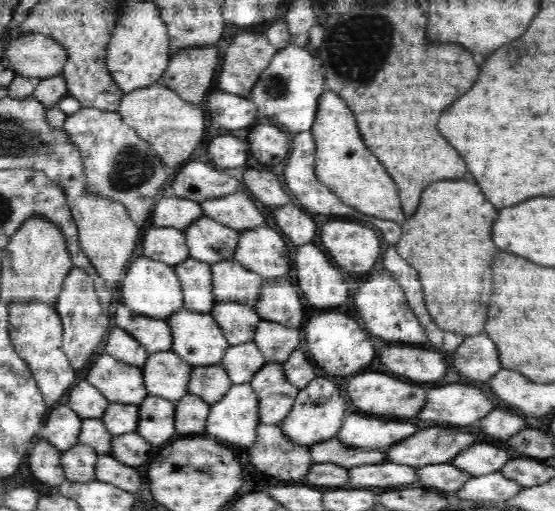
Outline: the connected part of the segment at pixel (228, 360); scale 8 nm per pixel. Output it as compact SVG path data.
M254 341L230 346L220 362L233 384L249 383L267 363Z

